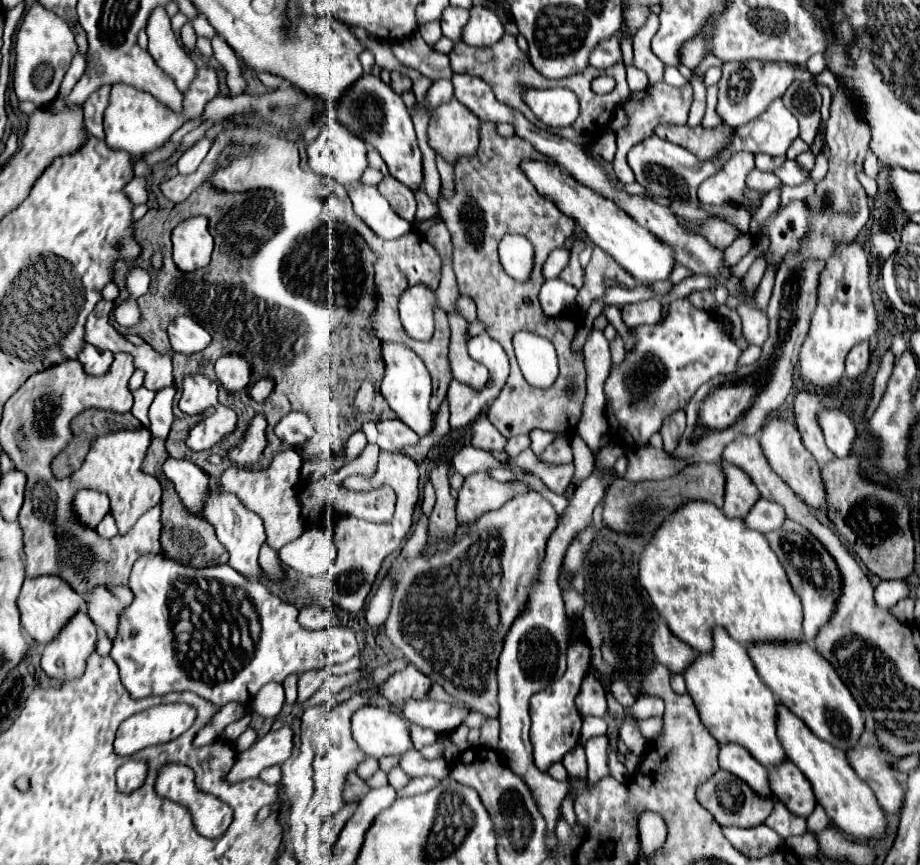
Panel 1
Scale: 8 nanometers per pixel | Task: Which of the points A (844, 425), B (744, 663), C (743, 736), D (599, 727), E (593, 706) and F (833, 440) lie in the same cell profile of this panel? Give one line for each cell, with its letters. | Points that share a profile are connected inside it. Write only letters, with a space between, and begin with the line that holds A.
A F
B C
D
E

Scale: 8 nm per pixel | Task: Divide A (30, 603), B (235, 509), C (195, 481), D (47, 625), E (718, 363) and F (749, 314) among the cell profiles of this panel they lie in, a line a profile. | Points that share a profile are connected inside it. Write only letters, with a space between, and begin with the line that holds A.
A D
B
C
E
F

